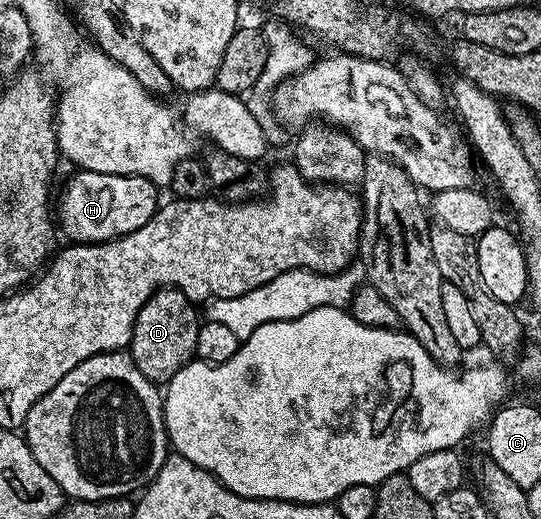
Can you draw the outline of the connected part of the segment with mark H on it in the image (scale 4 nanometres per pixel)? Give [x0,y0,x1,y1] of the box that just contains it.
[59,171,158,243]

